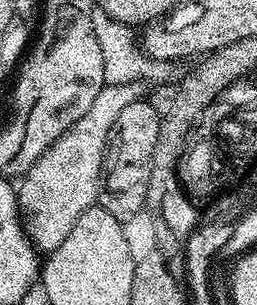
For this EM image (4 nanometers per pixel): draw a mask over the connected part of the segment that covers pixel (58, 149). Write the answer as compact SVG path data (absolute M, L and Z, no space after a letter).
M105 83L90 110L86 110L86 114L82 114L82 118L78 118L66 134L59 136L42 158L24 173L18 184L18 207L25 235L39 251L47 254L57 249L78 218L97 203L104 167L104 143L108 141L114 122L118 122L118 114L122 114L130 102L141 99L145 95L144 88L143 83Z

